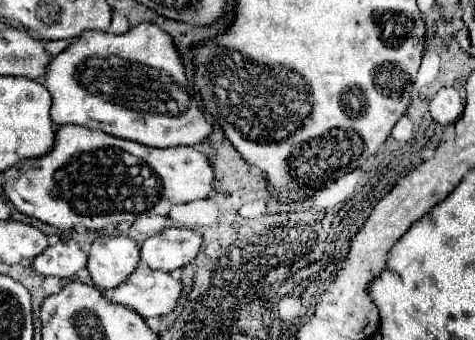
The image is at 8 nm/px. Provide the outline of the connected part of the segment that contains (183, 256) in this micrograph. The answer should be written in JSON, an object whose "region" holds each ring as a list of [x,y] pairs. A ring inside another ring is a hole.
{"region":[[[166,228],[142,244],[142,262],[154,270],[172,272],[194,262],[202,236],[188,228]]]}

